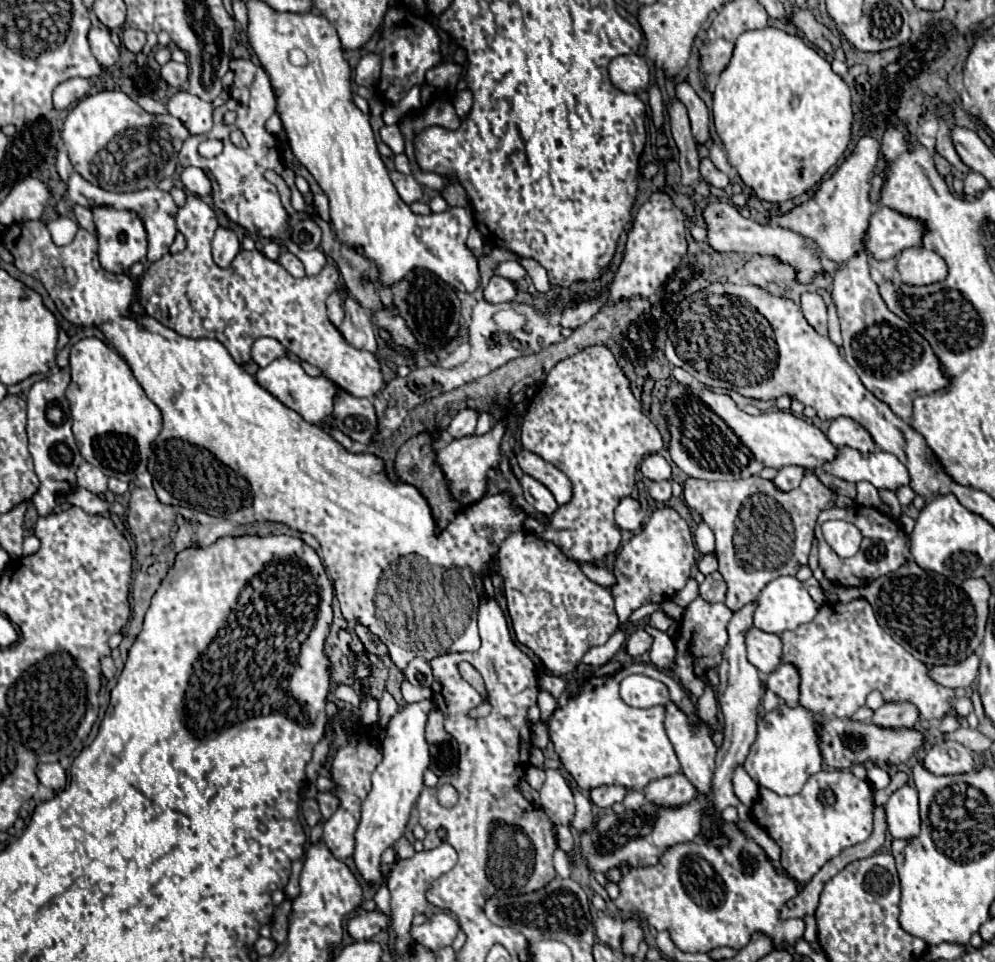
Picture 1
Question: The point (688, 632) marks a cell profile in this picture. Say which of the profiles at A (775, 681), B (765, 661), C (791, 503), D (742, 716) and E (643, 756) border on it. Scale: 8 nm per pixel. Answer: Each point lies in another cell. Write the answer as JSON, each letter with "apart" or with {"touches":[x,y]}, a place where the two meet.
{"A":"apart","B":"apart","C":{"touches":[728,606]},"D":{"touches":[727,640]},"E":{"touches":[683,687]}}

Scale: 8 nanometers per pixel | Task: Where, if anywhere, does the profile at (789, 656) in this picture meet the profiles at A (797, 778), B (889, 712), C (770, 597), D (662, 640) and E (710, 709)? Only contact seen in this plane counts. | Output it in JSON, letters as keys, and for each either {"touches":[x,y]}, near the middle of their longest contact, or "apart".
{"A":{"touches":[808,709]},"B":{"touches":[909,702]},"C":{"touches":[803,623]},"D":"apart","E":"apart"}

